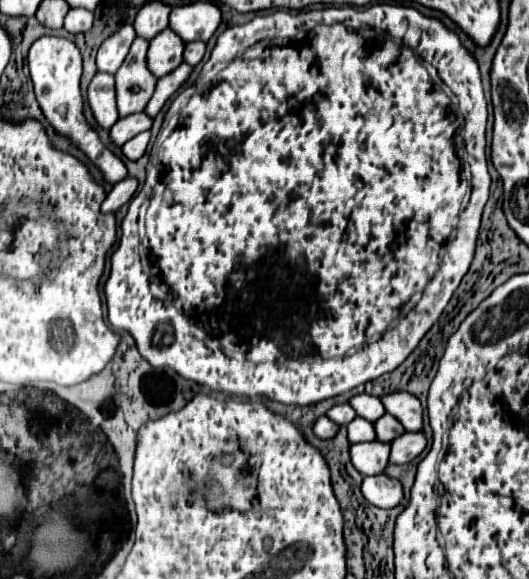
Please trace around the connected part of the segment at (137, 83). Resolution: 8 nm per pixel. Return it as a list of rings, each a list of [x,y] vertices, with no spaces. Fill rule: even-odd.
[[[136,37],[130,47],[128,57],[124,59],[124,65],[114,75],[116,77],[116,105],[118,105],[120,117],[144,111],[144,105],[152,97],[152,89],[156,87],[156,77],[152,77],[152,73],[146,67],[146,49],[148,49],[148,41],[144,41],[142,37]]]

